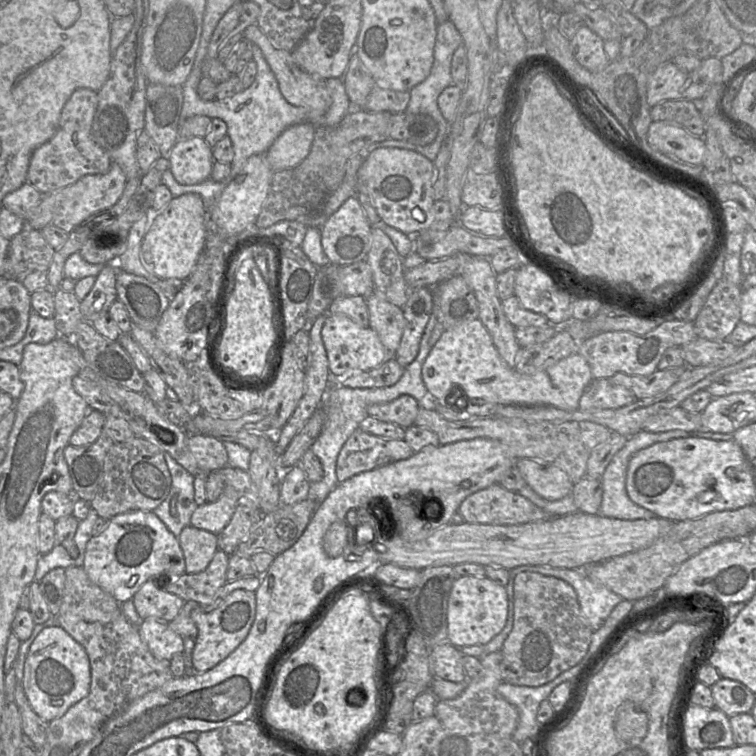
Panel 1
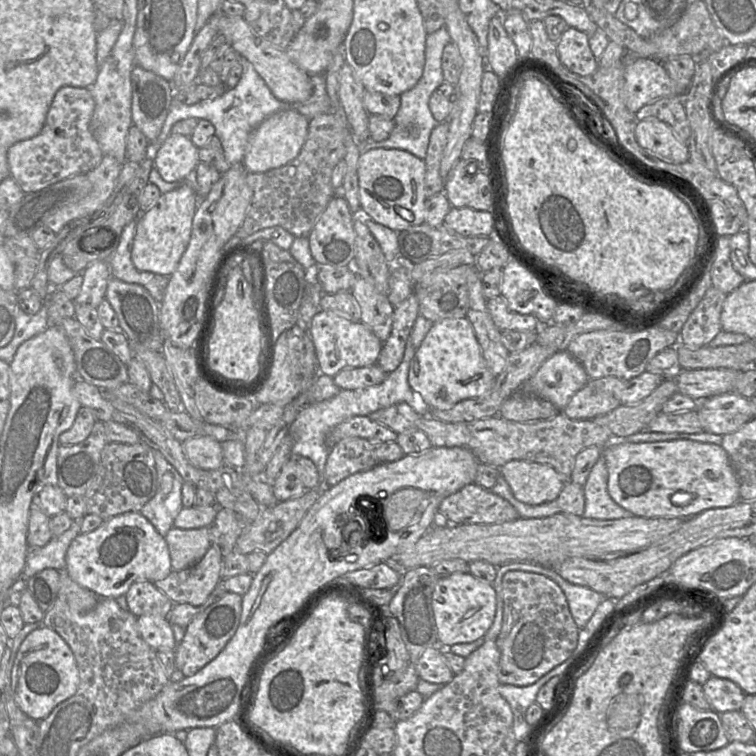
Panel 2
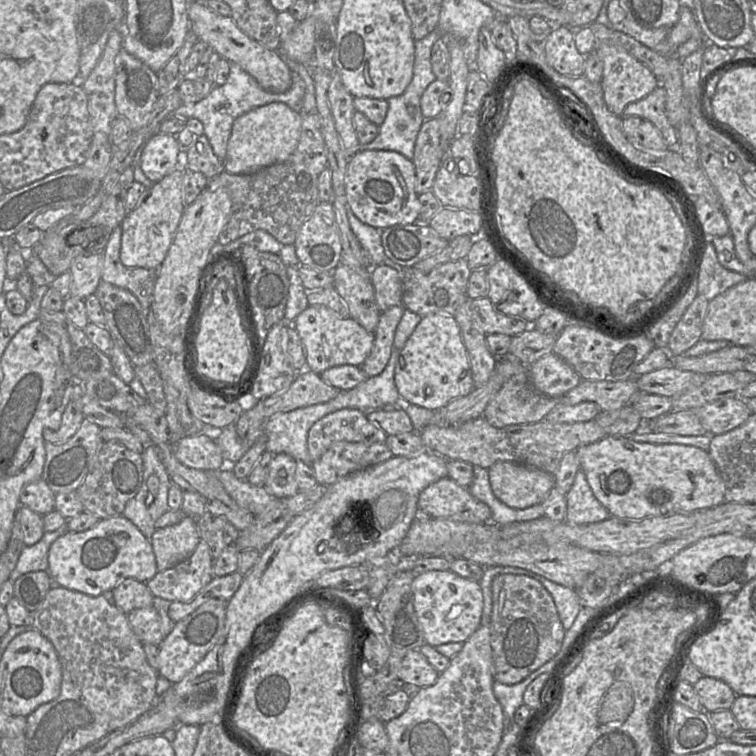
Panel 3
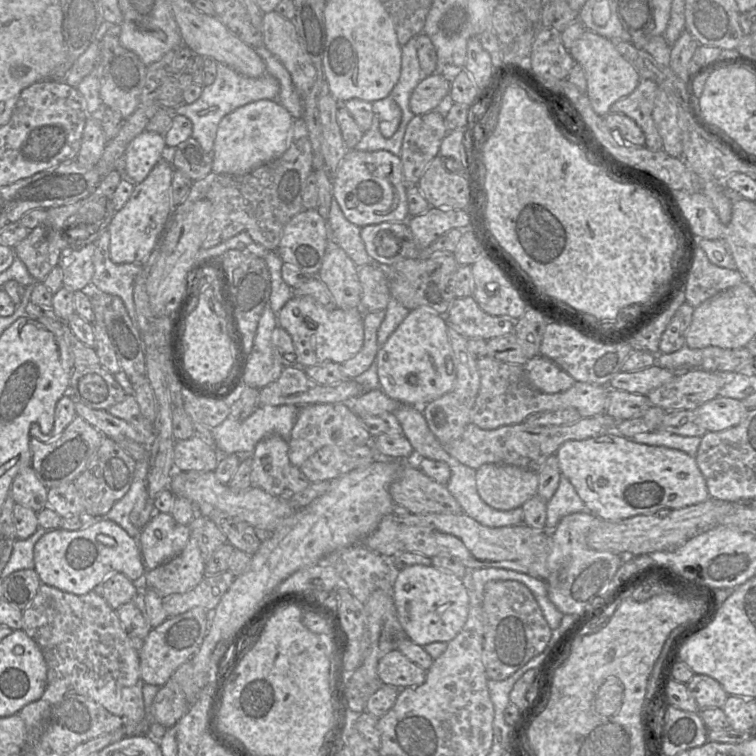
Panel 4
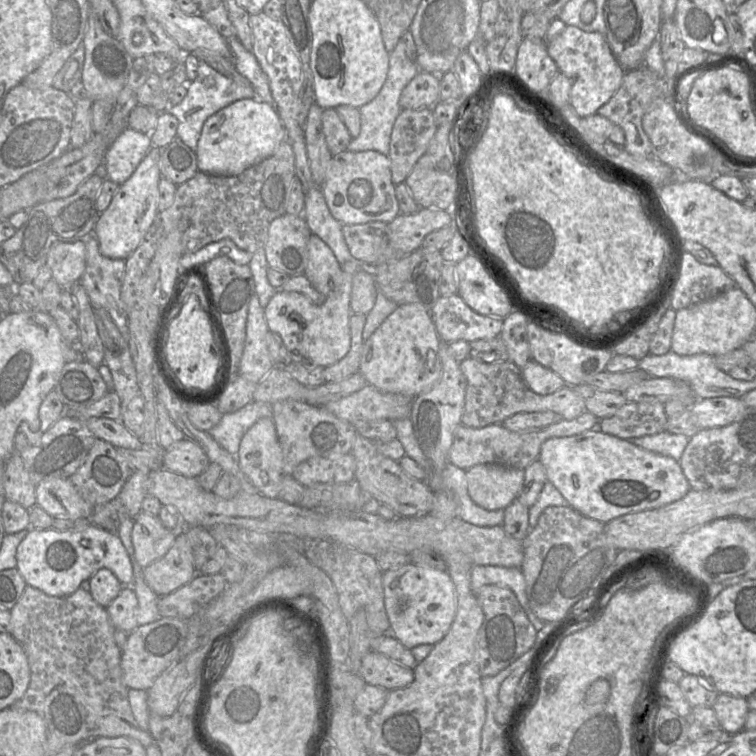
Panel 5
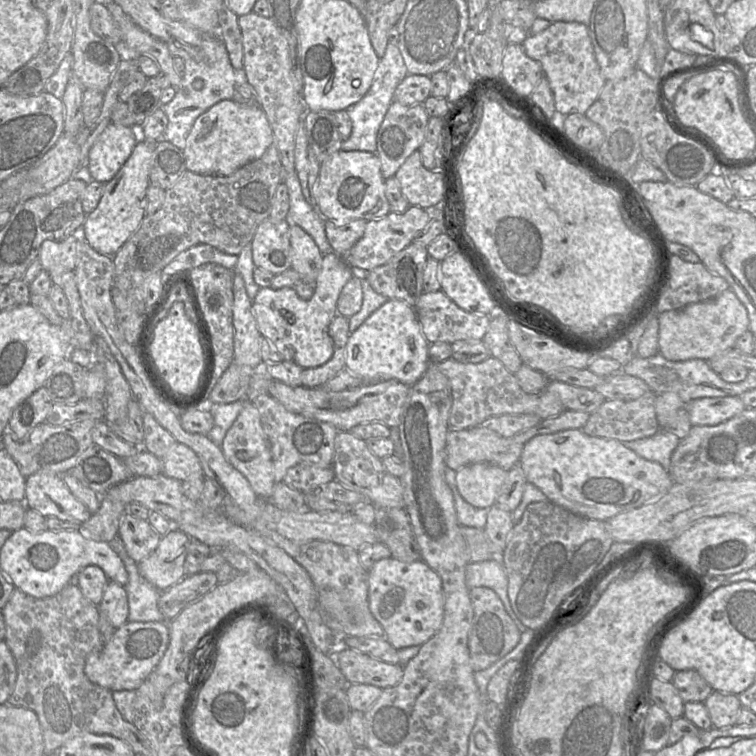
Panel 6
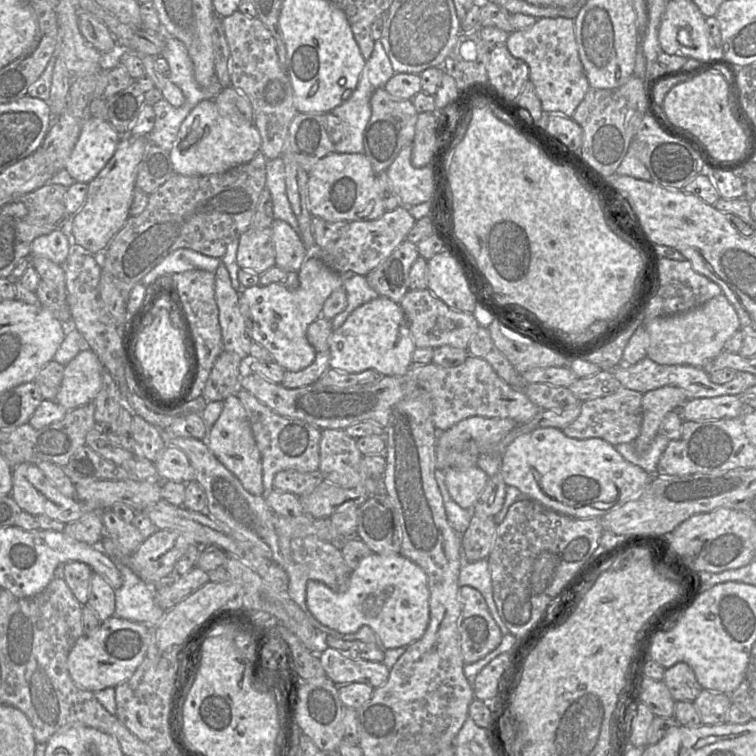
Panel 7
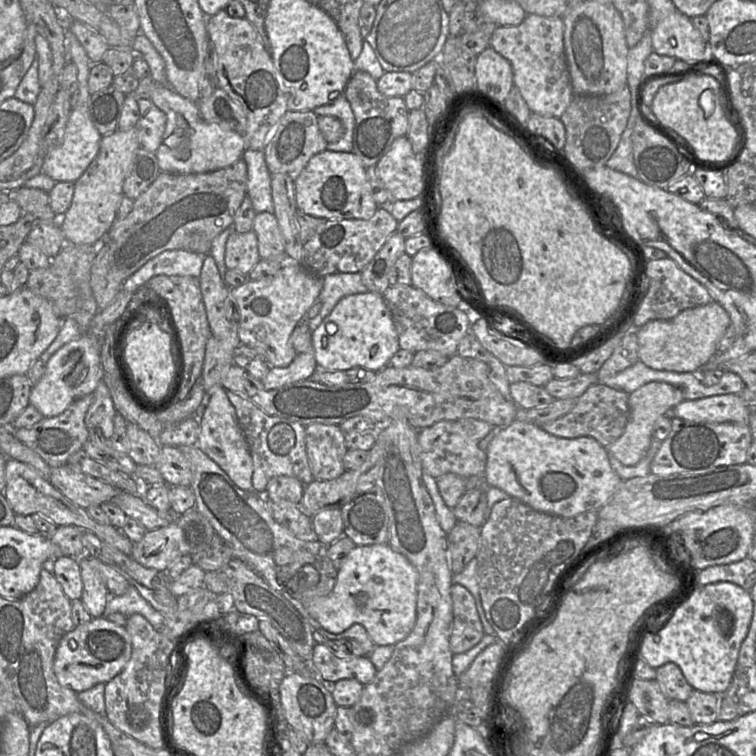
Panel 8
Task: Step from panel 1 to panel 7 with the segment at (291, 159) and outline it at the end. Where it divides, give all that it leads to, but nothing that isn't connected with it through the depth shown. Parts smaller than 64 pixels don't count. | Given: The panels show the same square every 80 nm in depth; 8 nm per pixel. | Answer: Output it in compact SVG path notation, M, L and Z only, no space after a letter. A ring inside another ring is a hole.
M203 100L181 124L169 156L176 174L211 175L224 173L249 162L260 152L260 148L261 136L253 118L248 120L222 116L213 100Z

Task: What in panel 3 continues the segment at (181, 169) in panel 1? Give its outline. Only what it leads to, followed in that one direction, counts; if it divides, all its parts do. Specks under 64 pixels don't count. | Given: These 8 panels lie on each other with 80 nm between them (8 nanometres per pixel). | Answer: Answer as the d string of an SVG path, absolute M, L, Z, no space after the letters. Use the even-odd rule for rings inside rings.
M156 133L145 143L140 168L153 182L162 180L177 169L178 155L184 150L175 135Z

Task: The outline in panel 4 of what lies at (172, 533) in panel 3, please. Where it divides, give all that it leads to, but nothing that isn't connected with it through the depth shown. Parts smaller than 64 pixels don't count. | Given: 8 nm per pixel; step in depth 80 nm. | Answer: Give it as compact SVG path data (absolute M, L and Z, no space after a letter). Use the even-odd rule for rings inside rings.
M156 512L142 528L138 540L147 570L178 555L190 540L189 525L177 523L170 513Z

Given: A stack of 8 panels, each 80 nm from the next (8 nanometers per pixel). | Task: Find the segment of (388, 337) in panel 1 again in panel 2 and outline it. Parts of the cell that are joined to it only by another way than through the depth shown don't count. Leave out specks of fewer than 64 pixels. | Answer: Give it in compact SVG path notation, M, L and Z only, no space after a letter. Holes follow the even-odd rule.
M358 276L350 292L361 308L361 320L381 341L389 337L394 306L373 284Z

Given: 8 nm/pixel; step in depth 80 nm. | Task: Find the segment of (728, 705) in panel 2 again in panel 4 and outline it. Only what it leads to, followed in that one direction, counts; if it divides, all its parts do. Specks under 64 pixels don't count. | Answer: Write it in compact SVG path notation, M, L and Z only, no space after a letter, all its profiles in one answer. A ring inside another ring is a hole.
M694 674L686 686L699 709L722 708L729 696L718 681L707 675Z

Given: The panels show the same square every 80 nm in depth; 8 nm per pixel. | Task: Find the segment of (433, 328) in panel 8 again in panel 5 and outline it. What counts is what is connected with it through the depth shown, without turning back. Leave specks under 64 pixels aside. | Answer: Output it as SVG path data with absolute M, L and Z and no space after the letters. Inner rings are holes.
M457 294L441 296L429 312L439 338L445 343L493 339L503 327L503 319L475 312Z

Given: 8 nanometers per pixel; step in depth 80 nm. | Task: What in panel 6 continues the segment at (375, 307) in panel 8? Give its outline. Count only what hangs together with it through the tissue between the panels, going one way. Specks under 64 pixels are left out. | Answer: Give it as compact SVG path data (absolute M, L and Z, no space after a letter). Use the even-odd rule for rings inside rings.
M388 299L357 329L350 332L345 346L345 370L354 372L369 382L397 380L412 386L431 364L429 345L413 305L402 300Z

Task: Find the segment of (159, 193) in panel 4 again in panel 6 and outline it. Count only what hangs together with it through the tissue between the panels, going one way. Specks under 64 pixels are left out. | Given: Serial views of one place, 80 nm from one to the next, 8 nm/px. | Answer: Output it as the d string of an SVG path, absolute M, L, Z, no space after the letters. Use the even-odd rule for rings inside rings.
M139 141L118 173L105 183L97 207L86 215L82 226L85 242L101 254L113 256L129 239L146 215L145 198L153 164L154 143Z

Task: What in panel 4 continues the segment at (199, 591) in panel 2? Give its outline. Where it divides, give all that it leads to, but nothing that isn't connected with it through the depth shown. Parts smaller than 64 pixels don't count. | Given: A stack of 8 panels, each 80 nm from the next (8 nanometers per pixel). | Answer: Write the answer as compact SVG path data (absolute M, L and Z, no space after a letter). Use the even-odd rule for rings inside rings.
M191 537L178 555L146 571L144 587L161 597L185 593L205 577L205 564L196 540Z

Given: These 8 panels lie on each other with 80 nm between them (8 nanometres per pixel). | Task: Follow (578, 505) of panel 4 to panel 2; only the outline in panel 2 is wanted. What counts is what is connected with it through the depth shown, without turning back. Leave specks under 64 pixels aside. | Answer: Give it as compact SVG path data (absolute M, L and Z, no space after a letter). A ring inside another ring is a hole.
M601 458L592 468L583 485L585 508L582 516L599 520L613 520L632 517L633 514L618 505L609 495L607 489L608 470Z

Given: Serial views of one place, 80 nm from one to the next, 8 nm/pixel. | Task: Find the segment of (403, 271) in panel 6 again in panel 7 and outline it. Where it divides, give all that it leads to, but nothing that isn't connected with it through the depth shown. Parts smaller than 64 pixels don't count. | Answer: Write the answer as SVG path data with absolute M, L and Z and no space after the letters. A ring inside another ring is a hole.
M405 239L387 259L365 275L366 281L380 296L399 303L407 292L416 289L414 264L419 257L416 244Z

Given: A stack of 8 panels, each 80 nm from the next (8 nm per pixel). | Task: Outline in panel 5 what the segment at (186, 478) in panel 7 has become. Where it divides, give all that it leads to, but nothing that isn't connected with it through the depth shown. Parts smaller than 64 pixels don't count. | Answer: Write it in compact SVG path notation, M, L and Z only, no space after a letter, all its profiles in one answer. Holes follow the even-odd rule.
M186 438L172 445L163 456L163 468L186 477L197 477L210 464L205 450Z

